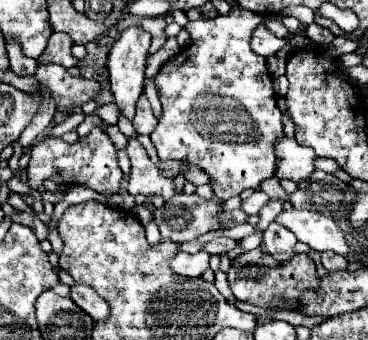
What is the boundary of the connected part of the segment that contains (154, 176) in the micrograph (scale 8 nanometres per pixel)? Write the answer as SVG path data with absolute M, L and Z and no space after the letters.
M129 139L125 153L131 159L131 173L127 185L129 195L161 195L165 201L175 195L173 179L161 175L161 171L153 165L145 147L137 139Z

